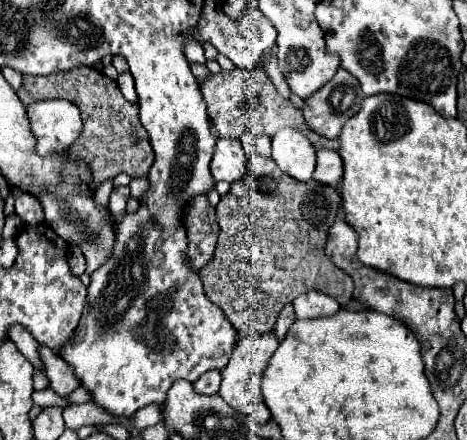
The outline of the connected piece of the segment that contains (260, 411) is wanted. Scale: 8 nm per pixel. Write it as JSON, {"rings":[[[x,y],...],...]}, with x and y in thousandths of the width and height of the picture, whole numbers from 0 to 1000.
{"rings":[[[585,752],[576,757],[546,757],[520,770],[507,770],[503,789],[499,789],[499,807],[486,825],[486,834],[473,843],[473,884],[469,898],[507,934],[516,934],[520,943],[529,943],[533,952],[546,952],[546,961],[567,961],[576,943],[576,930],[563,916],[563,898],[559,898],[559,852],[563,839],[572,834],[580,807],[589,802],[589,793],[597,789],[593,766],[585,761]]]}

